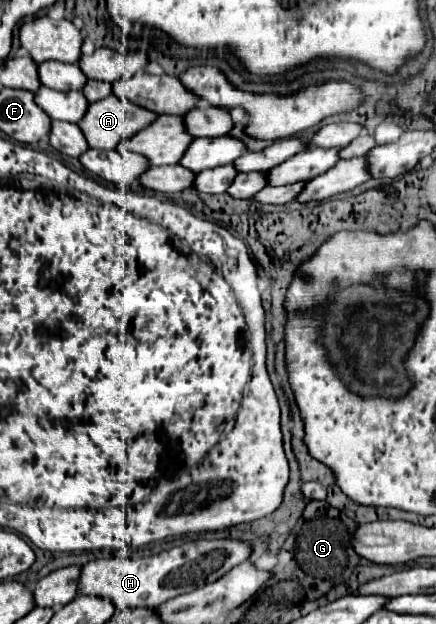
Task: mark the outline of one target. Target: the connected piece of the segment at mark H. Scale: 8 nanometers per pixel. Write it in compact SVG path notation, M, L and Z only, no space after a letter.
M198 538L174 546L154 556L140 558L100 558L88 562L80 574L80 594L104 596L114 602L116 608L136 608L136 606L160 606L178 594L188 594L202 584L216 582L228 570L252 556L252 546L244 540L234 538Z

